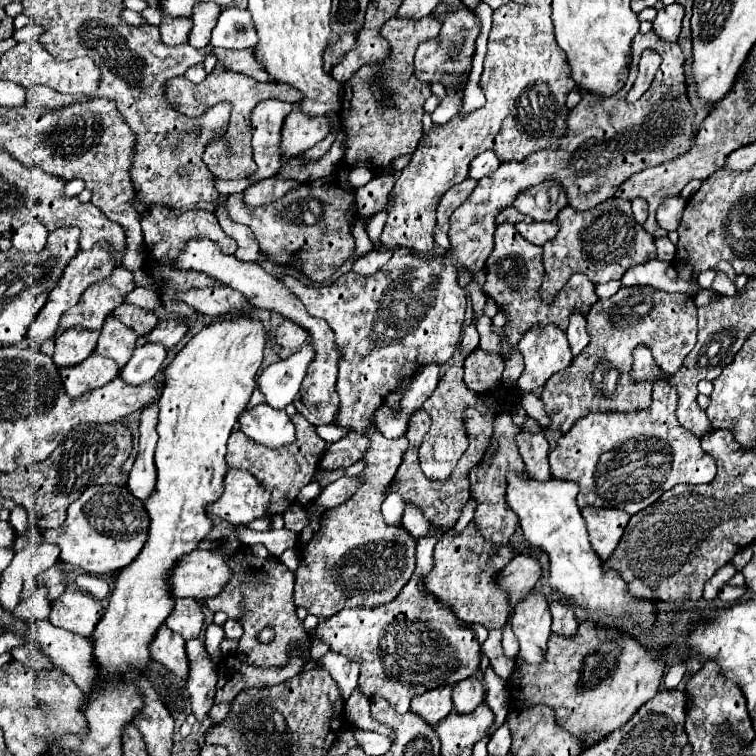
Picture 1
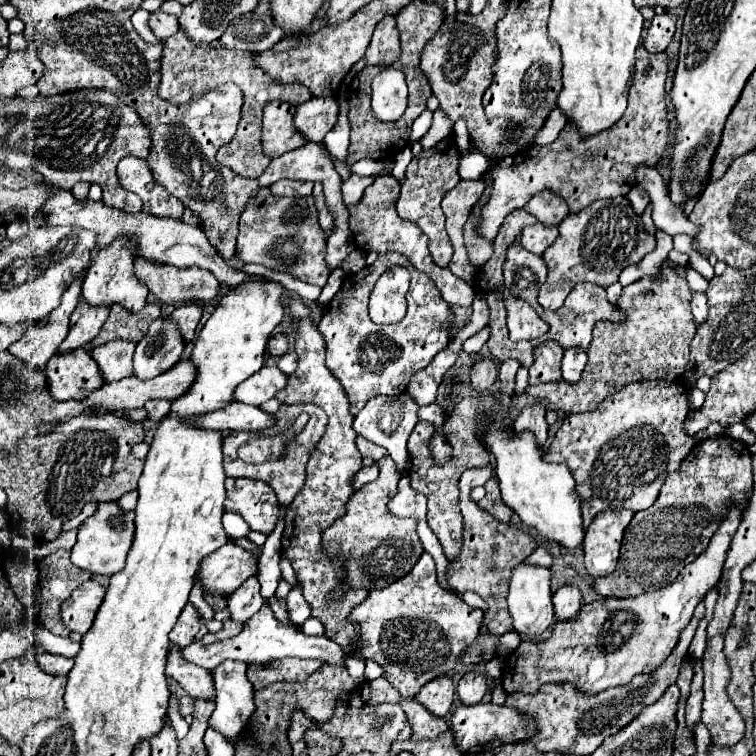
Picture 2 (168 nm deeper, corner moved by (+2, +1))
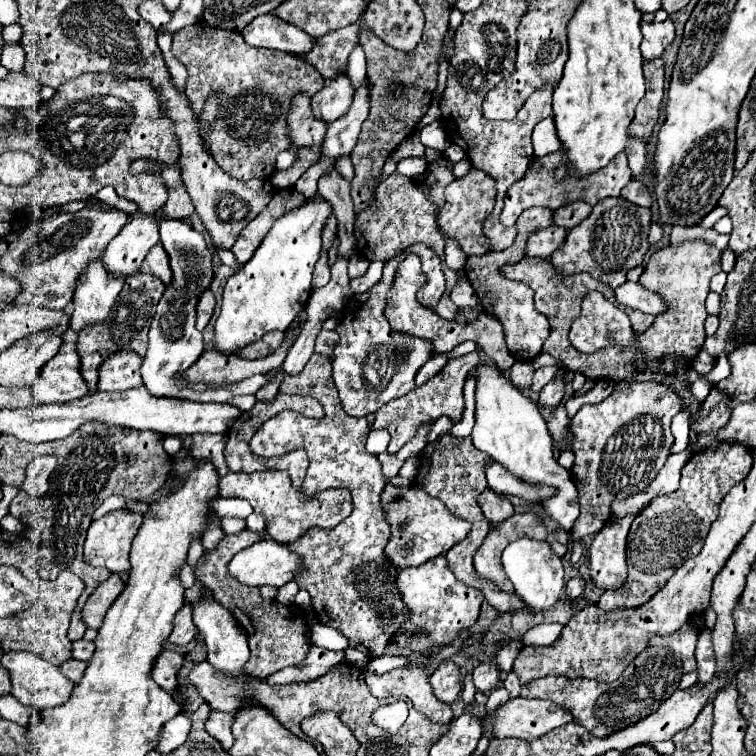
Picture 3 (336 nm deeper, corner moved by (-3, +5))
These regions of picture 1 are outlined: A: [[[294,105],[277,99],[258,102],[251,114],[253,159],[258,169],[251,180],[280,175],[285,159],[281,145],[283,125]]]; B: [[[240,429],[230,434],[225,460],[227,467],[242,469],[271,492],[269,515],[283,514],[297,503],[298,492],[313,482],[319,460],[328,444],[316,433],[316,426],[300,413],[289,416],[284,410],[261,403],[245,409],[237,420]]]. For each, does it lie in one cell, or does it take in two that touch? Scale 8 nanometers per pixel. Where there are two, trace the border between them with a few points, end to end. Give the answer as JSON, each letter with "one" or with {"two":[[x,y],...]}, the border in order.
{"A":"one","B":{"two":[[290,416],[294,438],[290,444],[280,447],[261,444],[238,430]]}}

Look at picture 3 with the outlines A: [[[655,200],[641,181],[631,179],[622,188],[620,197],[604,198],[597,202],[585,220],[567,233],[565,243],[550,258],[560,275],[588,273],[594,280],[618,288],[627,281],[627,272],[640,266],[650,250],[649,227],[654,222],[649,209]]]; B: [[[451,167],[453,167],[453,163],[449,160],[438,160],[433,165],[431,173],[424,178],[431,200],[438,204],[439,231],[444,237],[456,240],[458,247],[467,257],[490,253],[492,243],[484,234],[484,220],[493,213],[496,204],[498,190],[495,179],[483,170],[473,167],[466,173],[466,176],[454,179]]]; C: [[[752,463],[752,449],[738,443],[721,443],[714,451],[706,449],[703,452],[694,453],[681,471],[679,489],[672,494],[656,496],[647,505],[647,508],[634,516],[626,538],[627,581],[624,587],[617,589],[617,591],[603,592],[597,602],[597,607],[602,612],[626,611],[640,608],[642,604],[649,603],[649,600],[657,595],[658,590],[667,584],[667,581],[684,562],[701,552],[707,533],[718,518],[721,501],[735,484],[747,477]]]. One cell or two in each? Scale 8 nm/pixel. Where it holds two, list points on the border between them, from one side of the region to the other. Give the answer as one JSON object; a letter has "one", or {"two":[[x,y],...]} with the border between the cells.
{"A":{"two":[[620,197],[634,203],[648,208]]},"B":{"two":[[454,179],[444,188],[443,203],[440,209]]},"C":"one"}

